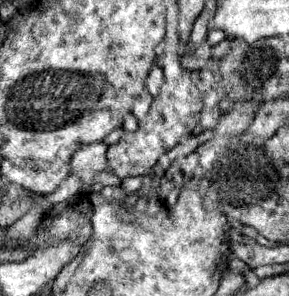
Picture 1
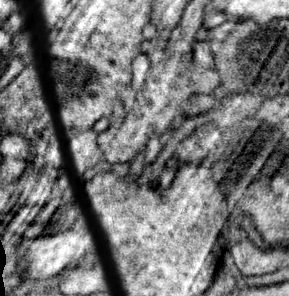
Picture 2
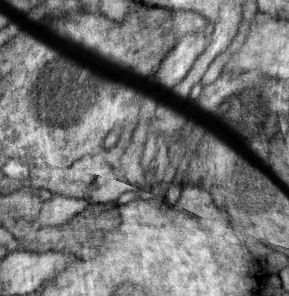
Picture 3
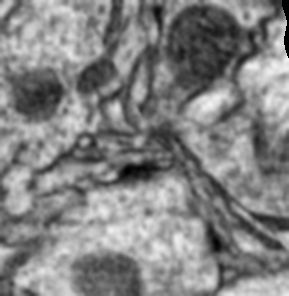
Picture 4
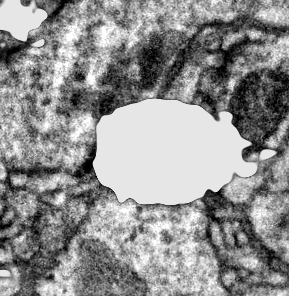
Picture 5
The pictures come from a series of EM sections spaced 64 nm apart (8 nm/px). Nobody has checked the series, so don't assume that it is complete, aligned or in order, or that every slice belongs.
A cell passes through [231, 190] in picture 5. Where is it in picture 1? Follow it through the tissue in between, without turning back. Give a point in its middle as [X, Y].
[268, 118]

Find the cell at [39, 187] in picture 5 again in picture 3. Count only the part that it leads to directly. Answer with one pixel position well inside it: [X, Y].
[60, 210]

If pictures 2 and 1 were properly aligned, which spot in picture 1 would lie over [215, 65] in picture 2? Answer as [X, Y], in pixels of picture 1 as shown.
[214, 83]

